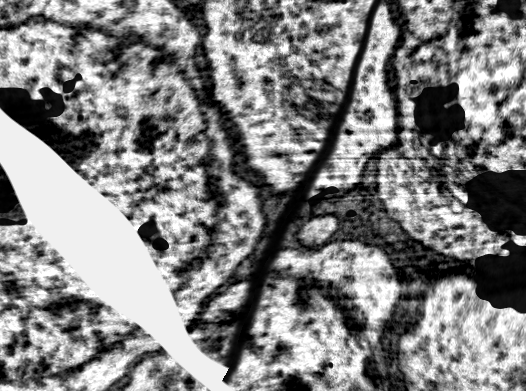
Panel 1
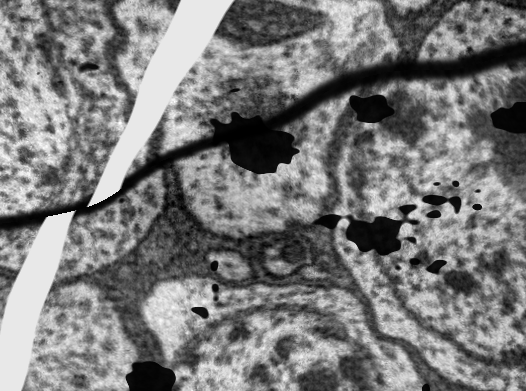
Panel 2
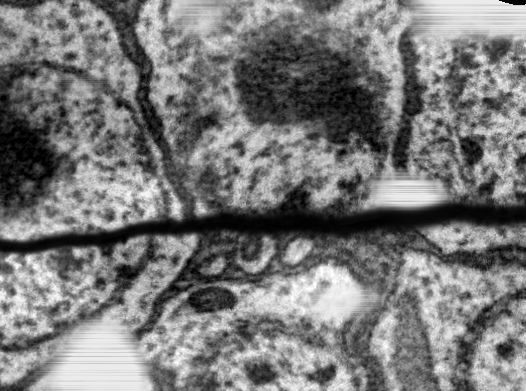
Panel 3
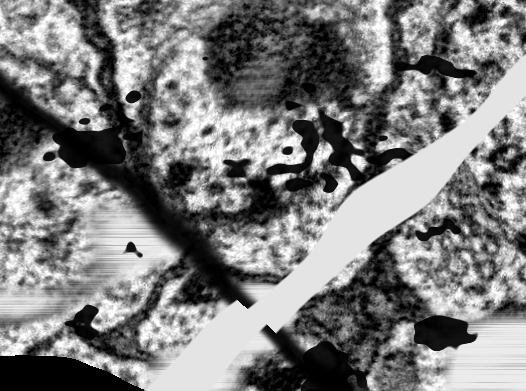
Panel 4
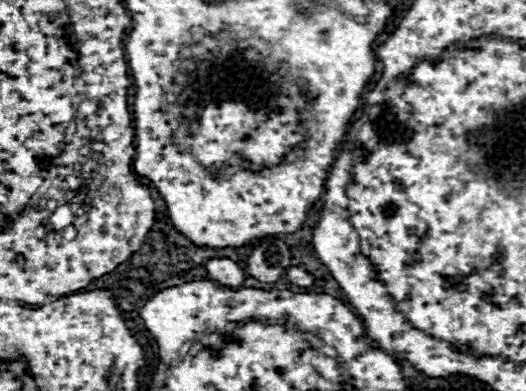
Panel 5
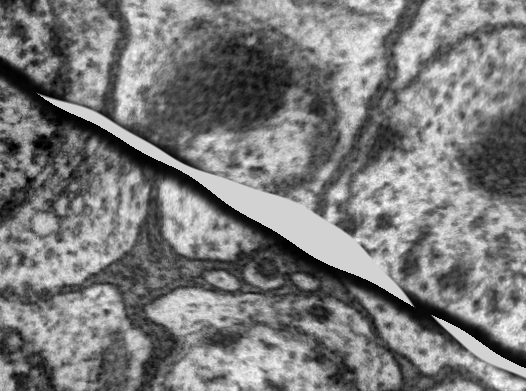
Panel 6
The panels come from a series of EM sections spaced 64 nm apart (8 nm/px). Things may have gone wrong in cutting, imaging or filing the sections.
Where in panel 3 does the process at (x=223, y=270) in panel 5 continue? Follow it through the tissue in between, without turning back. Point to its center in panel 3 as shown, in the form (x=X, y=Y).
(x=296, y=252)

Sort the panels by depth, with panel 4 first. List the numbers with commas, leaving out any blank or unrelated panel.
4, 3, 6, 5, 2, 1

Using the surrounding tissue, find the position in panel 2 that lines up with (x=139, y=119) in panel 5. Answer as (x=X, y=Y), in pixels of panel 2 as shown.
(x=160, y=139)

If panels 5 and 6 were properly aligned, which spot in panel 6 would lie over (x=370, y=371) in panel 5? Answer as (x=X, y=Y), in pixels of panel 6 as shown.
(x=378, y=375)

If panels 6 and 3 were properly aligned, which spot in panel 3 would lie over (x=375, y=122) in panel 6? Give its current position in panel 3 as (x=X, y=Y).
(x=155, y=137)

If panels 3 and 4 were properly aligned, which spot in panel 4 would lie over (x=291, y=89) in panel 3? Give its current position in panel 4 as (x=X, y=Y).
(x=266, y=65)

